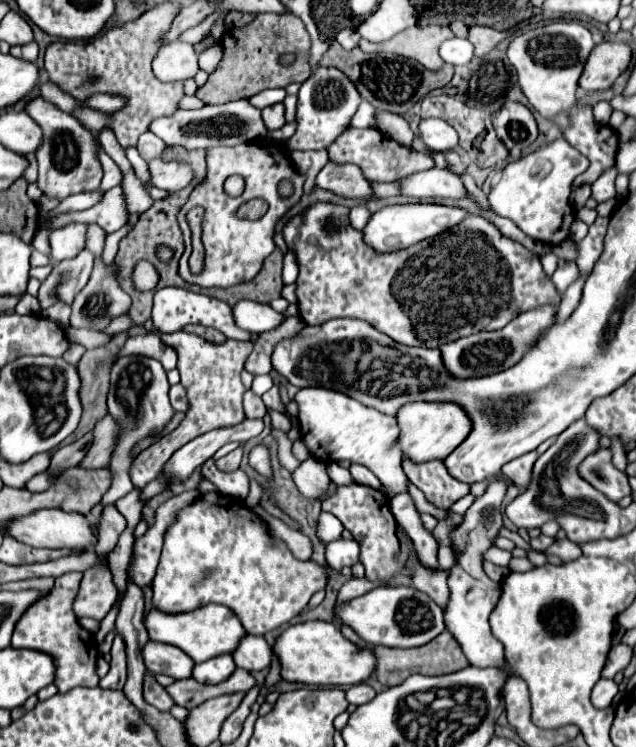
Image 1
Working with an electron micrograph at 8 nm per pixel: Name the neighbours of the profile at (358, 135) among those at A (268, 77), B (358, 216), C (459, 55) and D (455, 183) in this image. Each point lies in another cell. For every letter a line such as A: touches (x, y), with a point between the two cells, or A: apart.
A: apart
B: apart
C: apart
D: touches (414, 172)

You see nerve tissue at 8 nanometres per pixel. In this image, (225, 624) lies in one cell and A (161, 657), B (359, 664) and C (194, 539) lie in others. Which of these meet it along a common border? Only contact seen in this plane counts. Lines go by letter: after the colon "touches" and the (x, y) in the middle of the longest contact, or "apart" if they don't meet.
A: touches (176, 647)
B: apart
C: touches (204, 605)

